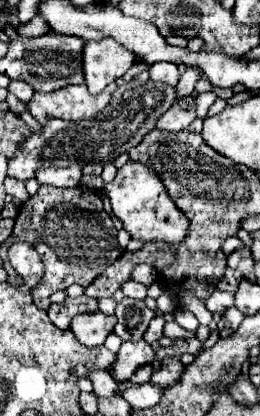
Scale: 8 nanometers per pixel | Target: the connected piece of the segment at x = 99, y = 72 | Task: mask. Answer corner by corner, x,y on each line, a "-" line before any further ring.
104,38
92,44
86,42
82,50
82,68
88,90
92,94
102,92
110,82
122,78
134,62
134,54
120,48
116,40

